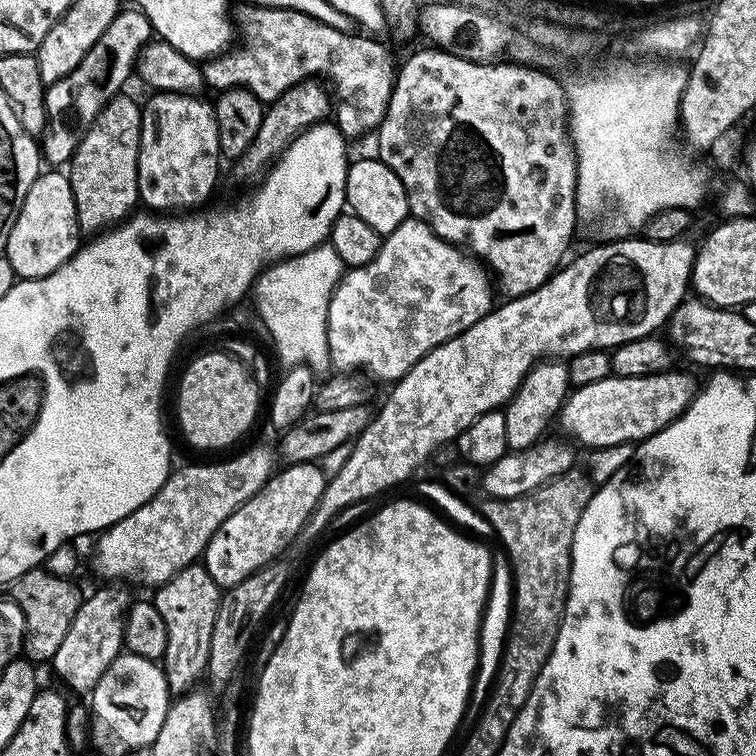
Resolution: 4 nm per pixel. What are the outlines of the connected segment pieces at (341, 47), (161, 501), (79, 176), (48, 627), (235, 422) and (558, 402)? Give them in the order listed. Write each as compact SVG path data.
M255 2L242 5L237 12L235 9L234 24L238 29L239 39L240 36L244 39L244 45L213 56L203 65L204 81L210 88L245 88L253 92L259 100L271 102L304 80L323 77L325 81L332 80L330 88L338 101L334 108L334 123L344 137L352 141L379 129L396 85L398 71L398 60L388 53L386 45L376 41L379 39L368 34L358 36L359 34L351 32L343 33L342 30L336 30L326 22L319 21L310 14L299 13L296 9L269 8Z
M248 448L241 456L232 456L229 460L220 460L217 464L188 464L185 468L177 467L175 471L169 475L167 482L154 493L148 501L142 506L138 506L138 510L134 510L130 514L126 514L126 518L122 518L116 524L111 524L109 528L99 533L96 544L96 572L100 576L105 576L108 582L128 582L124 580L137 580L140 584L152 584L151 586L159 586L165 584L170 578L174 578L174 574L178 574L178 570L182 570L186 566L197 563L203 557L206 546L210 542L212 535L218 530L218 526L222 526L222 522L226 522L226 518L230 518L232 511L238 506L250 499L254 494L258 494L258 490L262 490L262 486L266 486L266 482L274 474L274 469L278 464L278 456L275 451L272 452L268 448Z
M127 94L115 96L98 114L94 126L86 130L82 142L66 168L80 231L99 234L133 215L137 207L138 150L140 149L140 125L142 108Z
M44 566L32 568L22 574L10 585L10 598L22 610L24 619L23 655L33 665L47 665L58 654L58 646L66 638L70 626L74 623L74 614L78 614L82 591L75 584L75 579L58 577L47 571Z
M217 350L194 357L180 376L180 393L176 396L176 416L185 438L196 448L230 447L255 422L260 392L261 385L237 356Z
M545 358L535 364L502 409L506 418L506 442L509 449L521 452L545 439L547 432L544 431L559 417L569 391L567 363L556 358Z

